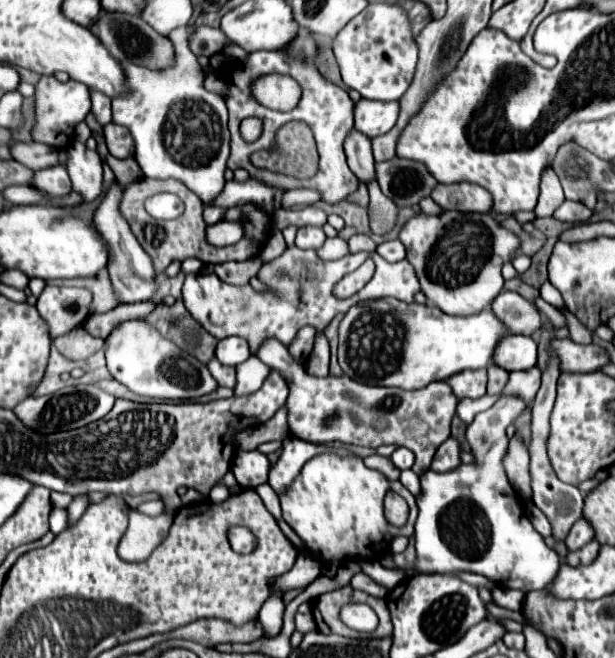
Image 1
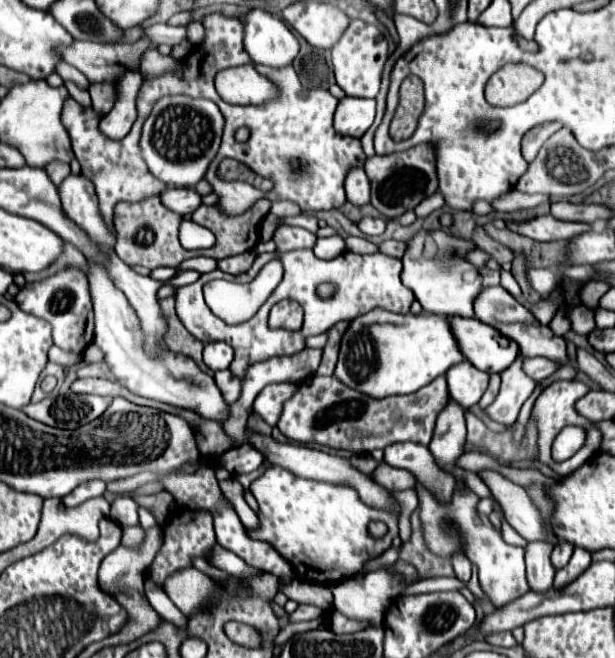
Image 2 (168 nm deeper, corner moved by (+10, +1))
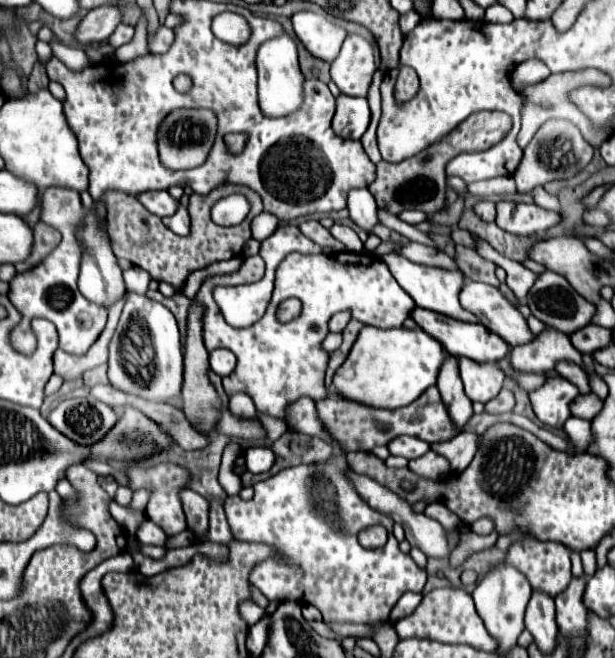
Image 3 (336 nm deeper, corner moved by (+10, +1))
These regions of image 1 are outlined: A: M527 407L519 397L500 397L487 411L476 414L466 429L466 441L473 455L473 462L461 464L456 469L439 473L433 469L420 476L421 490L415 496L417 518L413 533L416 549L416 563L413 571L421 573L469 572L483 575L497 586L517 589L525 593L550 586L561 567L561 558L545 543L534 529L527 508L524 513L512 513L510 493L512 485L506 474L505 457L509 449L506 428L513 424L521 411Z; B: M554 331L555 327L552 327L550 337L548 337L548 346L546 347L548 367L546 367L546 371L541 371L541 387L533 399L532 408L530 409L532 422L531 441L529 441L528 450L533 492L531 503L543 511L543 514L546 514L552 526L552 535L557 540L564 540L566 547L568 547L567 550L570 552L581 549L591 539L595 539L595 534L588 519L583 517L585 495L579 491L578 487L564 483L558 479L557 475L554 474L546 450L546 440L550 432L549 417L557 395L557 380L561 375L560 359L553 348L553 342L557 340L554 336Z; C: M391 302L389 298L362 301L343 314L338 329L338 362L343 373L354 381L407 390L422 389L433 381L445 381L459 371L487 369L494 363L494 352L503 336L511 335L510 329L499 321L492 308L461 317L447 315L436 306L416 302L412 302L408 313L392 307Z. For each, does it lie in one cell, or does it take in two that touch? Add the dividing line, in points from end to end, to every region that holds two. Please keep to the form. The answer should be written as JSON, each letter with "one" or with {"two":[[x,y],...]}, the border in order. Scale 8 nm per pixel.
{"A":"one","B":{"two":[[582,515],[569,529],[564,540]]},"C":"one"}

